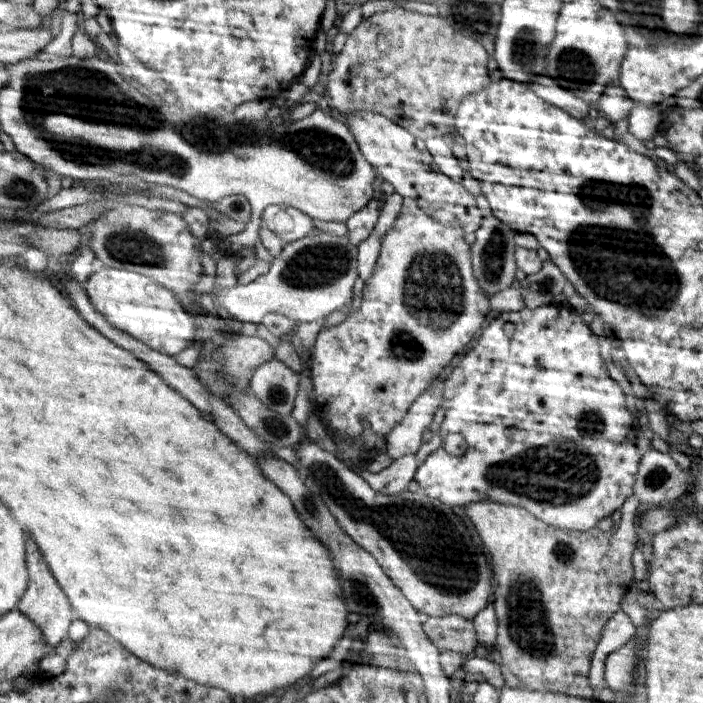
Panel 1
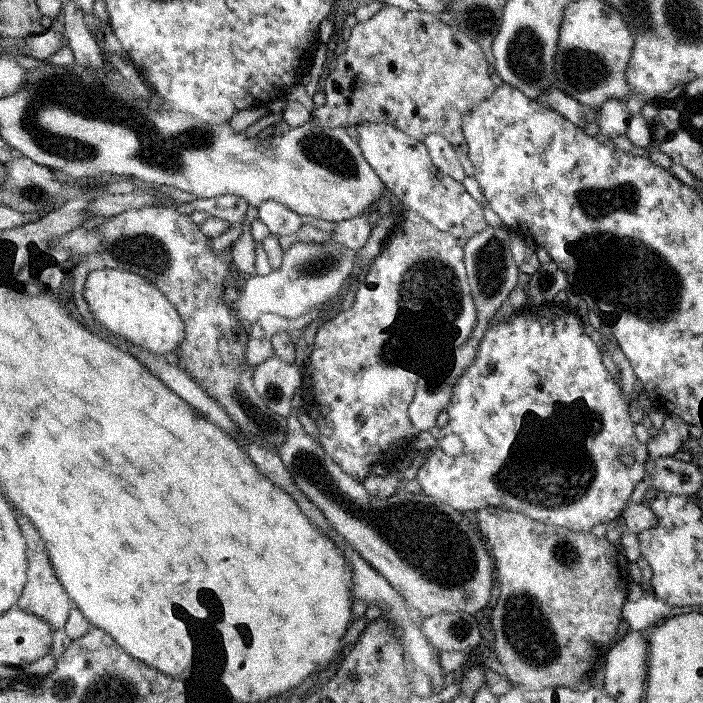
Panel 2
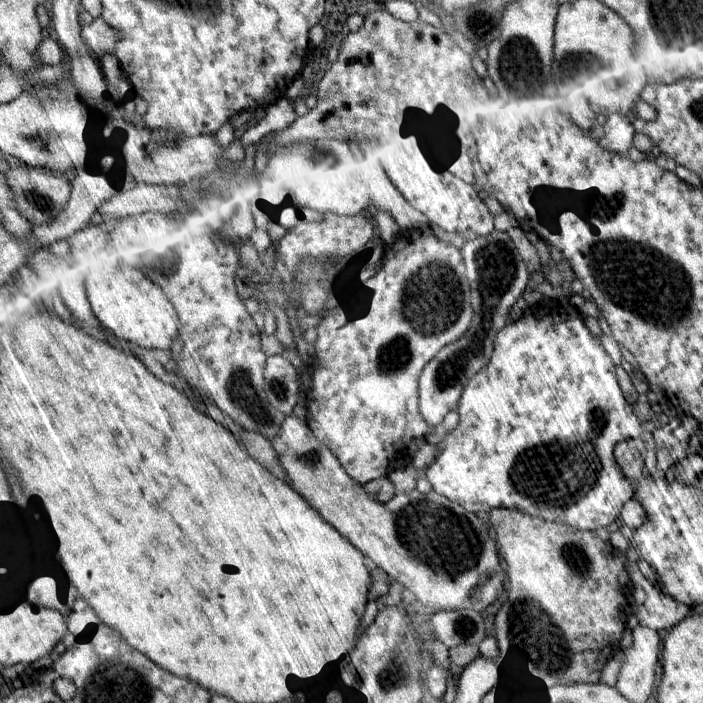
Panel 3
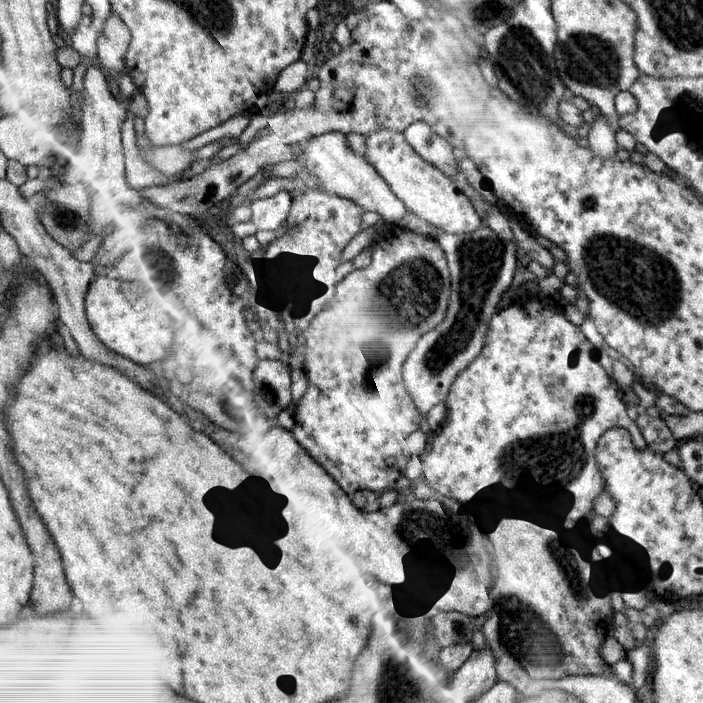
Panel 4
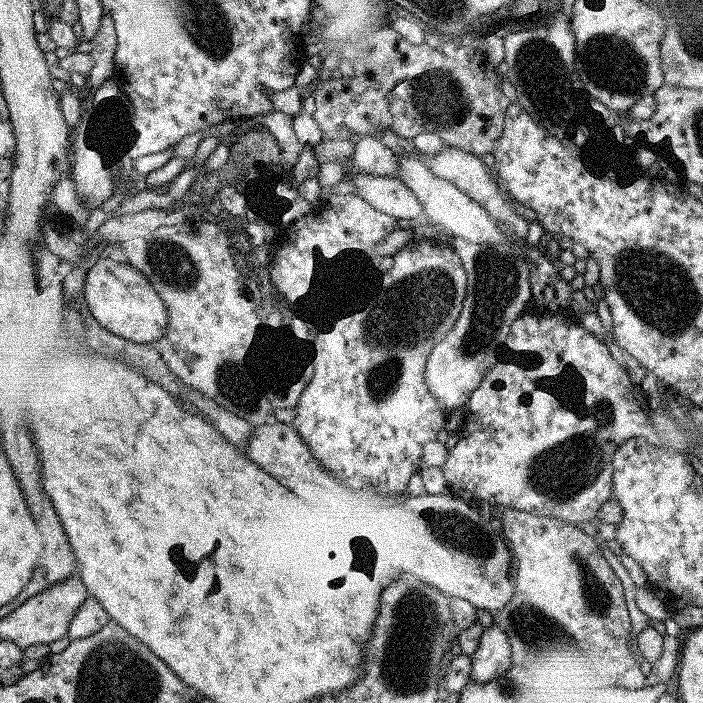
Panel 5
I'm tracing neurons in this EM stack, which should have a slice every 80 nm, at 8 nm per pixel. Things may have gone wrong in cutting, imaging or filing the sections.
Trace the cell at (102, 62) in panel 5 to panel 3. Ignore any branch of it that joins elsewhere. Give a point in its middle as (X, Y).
(101, 39)

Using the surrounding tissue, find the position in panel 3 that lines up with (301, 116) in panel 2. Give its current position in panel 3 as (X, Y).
(294, 119)

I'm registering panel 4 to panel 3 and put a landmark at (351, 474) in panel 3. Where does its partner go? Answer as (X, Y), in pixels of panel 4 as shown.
(344, 479)

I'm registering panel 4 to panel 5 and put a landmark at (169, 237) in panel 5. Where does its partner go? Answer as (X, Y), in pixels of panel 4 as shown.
(157, 247)

